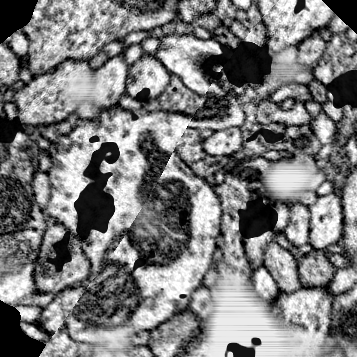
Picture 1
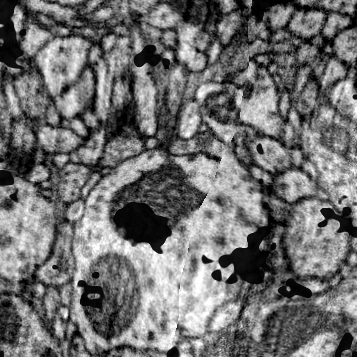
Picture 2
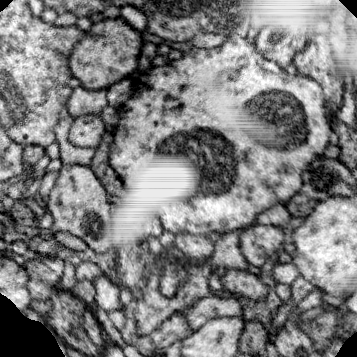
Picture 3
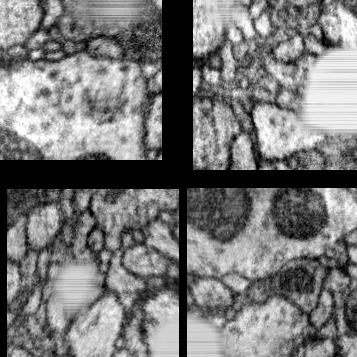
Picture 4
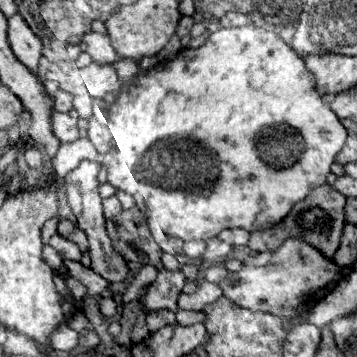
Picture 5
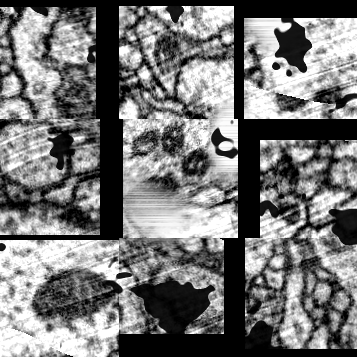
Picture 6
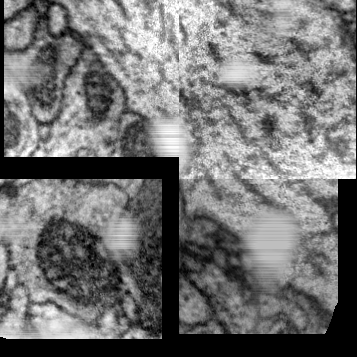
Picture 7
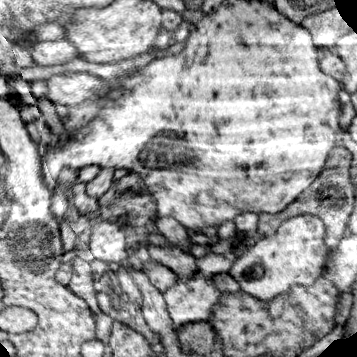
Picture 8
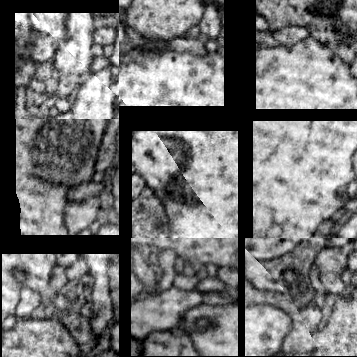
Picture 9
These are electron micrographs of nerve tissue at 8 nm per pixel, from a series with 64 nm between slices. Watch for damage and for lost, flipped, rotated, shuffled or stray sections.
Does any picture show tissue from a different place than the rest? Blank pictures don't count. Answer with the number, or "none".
7

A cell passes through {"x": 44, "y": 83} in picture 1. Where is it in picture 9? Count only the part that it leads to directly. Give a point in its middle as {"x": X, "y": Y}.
{"x": 161, "y": 10}

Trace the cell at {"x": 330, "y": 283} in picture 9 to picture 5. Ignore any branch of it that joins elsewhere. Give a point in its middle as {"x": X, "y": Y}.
{"x": 356, "y": 208}

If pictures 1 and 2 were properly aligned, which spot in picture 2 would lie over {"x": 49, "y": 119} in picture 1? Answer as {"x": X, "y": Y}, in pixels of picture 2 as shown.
{"x": 289, "y": 254}

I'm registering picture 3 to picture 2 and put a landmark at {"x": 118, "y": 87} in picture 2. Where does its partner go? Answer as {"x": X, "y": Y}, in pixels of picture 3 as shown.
{"x": 176, "y": 309}

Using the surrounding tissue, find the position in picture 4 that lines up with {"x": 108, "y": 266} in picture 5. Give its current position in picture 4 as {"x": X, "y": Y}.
{"x": 267, "y": 24}

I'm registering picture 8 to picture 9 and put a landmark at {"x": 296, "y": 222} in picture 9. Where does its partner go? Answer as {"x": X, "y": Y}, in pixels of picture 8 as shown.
{"x": 306, "y": 151}

